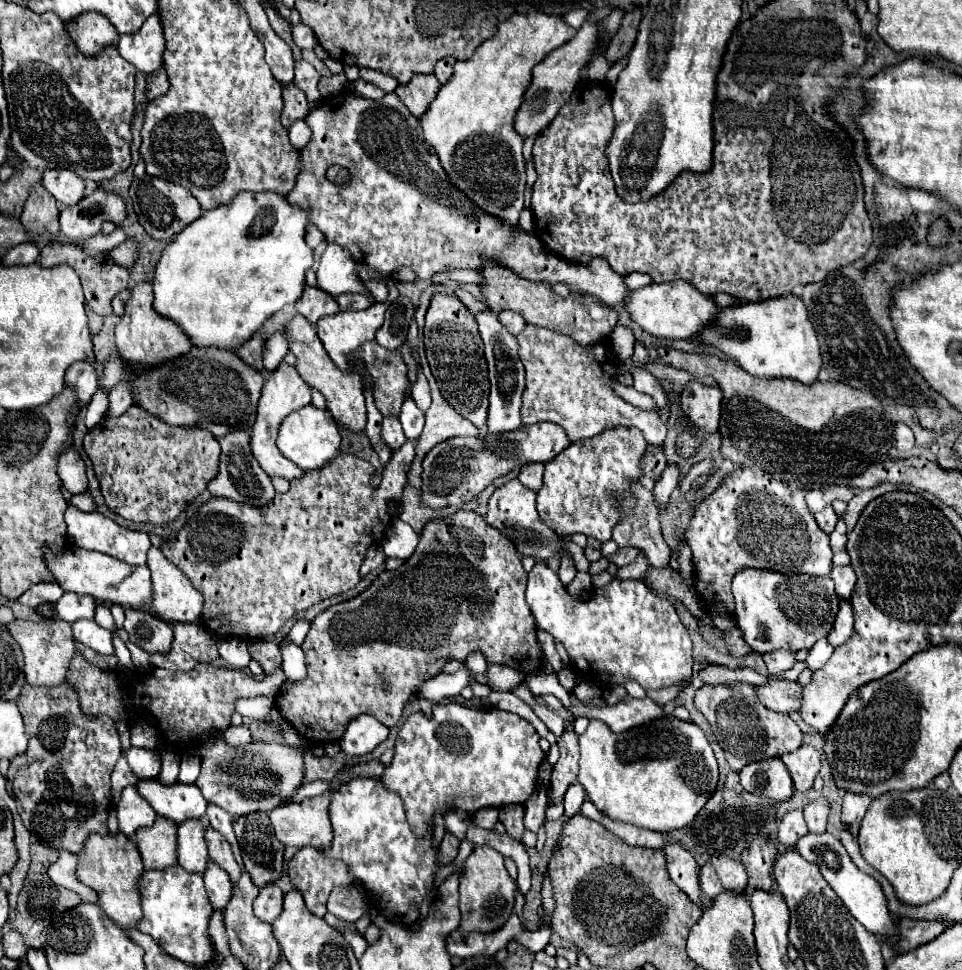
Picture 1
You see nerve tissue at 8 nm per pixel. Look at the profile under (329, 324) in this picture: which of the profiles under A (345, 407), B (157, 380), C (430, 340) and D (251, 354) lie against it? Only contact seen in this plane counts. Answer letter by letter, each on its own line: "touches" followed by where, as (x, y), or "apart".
A: touches (327, 352)
B: apart
C: apart
D: apart

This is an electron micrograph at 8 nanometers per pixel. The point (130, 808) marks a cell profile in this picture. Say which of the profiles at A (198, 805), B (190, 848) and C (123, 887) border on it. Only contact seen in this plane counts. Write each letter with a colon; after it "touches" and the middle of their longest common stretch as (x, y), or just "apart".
A: touches (146, 800)
B: apart
C: touches (125, 834)

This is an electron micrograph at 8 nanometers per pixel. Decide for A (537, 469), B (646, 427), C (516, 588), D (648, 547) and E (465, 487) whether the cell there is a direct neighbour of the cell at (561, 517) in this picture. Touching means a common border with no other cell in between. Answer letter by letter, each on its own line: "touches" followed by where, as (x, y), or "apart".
A: touches (542, 477)
B: touches (616, 427)
C: apart
D: touches (626, 515)
E: touches (558, 453)

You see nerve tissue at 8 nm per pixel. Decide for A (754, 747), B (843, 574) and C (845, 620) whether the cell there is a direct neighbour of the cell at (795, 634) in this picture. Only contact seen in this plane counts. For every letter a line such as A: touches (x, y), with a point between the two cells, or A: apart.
A: apart
B: touches (834, 585)
C: touches (834, 619)

